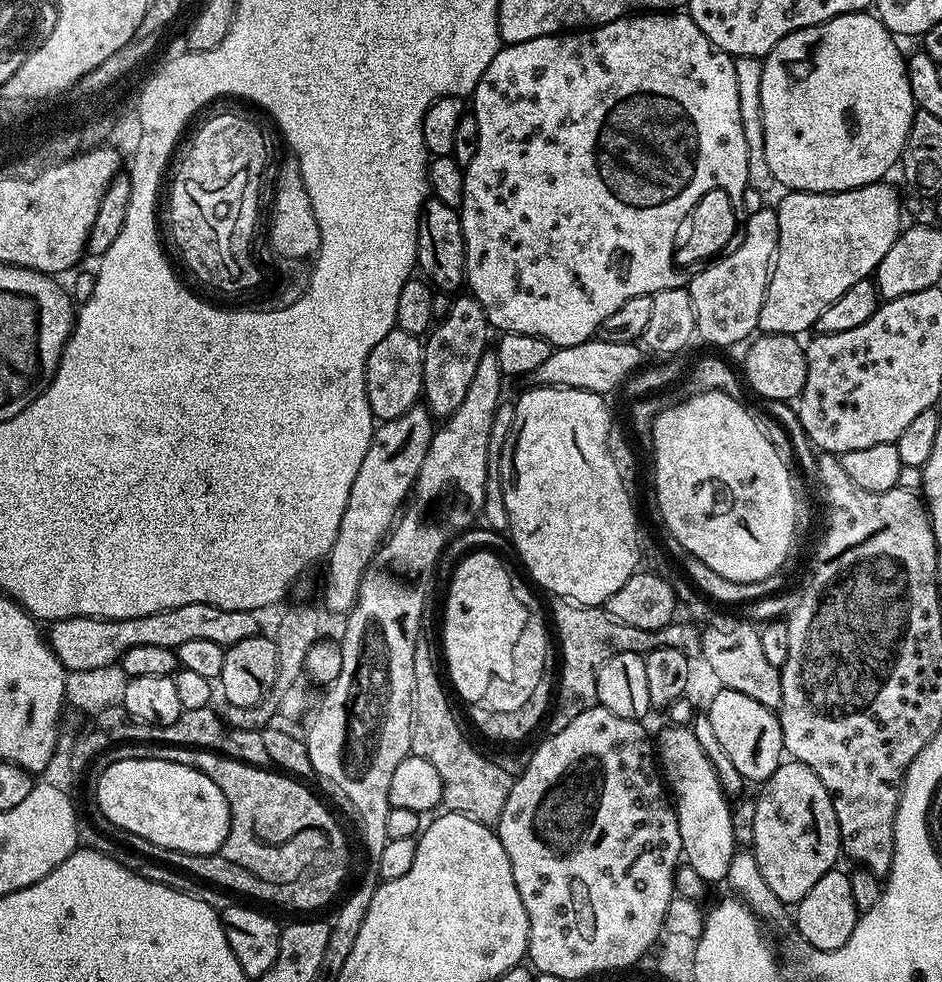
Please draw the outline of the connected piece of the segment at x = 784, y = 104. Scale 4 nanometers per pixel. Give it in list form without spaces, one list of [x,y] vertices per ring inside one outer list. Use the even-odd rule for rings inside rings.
[[[871,11],[847,12],[841,16],[830,18],[825,24],[815,24],[809,28],[798,30],[768,55],[763,57],[762,78],[760,79],[760,113],[762,114],[762,130],[764,131],[764,149],[766,150],[766,163],[770,166],[770,174],[774,174],[777,185],[784,190],[793,192],[845,192],[861,188],[867,184],[874,184],[885,179],[884,176],[893,167],[900,163],[900,156],[904,153],[904,143],[912,125],[912,116],[917,112],[916,103],[910,90],[908,81],[908,65],[905,53],[900,53],[897,37],[888,31],[879,16]]]

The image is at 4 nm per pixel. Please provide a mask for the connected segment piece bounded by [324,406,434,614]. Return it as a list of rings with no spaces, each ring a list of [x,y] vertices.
[[[424,406],[406,410],[406,414],[373,427],[370,446],[366,446],[366,458],[362,458],[362,466],[358,466],[354,486],[350,486],[350,498],[346,498],[346,510],[342,510],[338,538],[334,538],[334,546],[326,557],[324,604],[330,611],[347,614],[356,605],[358,590],[370,562],[392,531],[416,487],[418,470],[422,470],[426,450],[430,450],[433,431],[434,417]]]

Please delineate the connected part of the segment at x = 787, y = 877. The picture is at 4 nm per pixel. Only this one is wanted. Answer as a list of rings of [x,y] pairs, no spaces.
[[[788,758],[774,770],[770,779],[763,781],[760,797],[755,797],[756,813],[754,814],[754,838],[751,847],[756,854],[758,870],[762,870],[762,878],[778,894],[780,901],[786,906],[795,906],[798,901],[822,878],[822,874],[833,871],[837,867],[836,859],[841,859],[840,831],[838,818],[834,814],[834,806],[826,786],[822,786],[822,778],[810,770],[802,762]]]

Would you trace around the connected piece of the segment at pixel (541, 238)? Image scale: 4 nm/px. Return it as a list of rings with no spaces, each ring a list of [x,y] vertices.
[[[669,10],[667,12],[629,14],[620,17],[618,20],[612,20],[609,24],[598,24],[587,30],[569,30],[563,34],[530,38],[530,42],[518,42],[517,44],[501,47],[500,53],[494,58],[494,62],[490,62],[490,66],[486,66],[486,74],[482,74],[478,86],[471,94],[470,112],[478,122],[478,154],[474,154],[472,161],[464,168],[464,201],[461,202],[458,209],[462,230],[464,231],[464,274],[467,291],[480,303],[489,325],[497,333],[534,334],[538,338],[542,338],[547,344],[551,344],[553,348],[578,346],[578,342],[591,340],[597,335],[606,318],[609,318],[619,307],[632,298],[638,298],[639,295],[651,297],[658,290],[681,287],[682,280],[680,280],[678,274],[680,272],[674,258],[675,234],[677,233],[678,222],[689,213],[689,208],[694,207],[692,202],[700,196],[701,192],[704,192],[707,188],[712,188],[713,185],[723,186],[730,196],[733,214],[738,218],[745,215],[744,192],[749,191],[748,163],[746,162],[748,151],[746,150],[746,134],[742,134],[742,110],[738,106],[736,62],[727,52],[723,52],[721,48],[715,48],[710,42],[710,38],[706,38],[706,34],[702,34],[702,30],[698,30],[698,26],[692,21],[692,17],[683,11]]]

